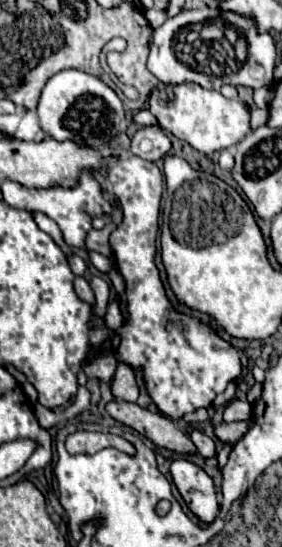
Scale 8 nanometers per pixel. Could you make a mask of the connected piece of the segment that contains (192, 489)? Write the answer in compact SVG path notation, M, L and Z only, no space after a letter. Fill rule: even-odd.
M179 458L171 464L171 478L187 502L189 510L203 522L213 522L219 512L219 502L215 506L215 486L213 480L193 462Z

